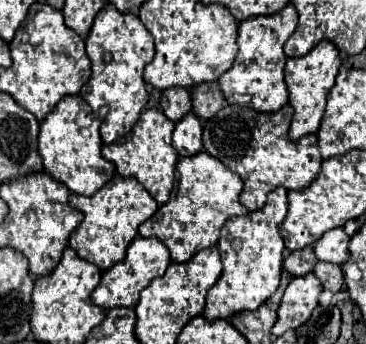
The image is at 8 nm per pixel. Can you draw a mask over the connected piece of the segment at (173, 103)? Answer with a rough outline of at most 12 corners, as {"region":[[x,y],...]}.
{"region":[[170,88],[160,96],[160,106],[172,122],[192,110],[186,88]]}

